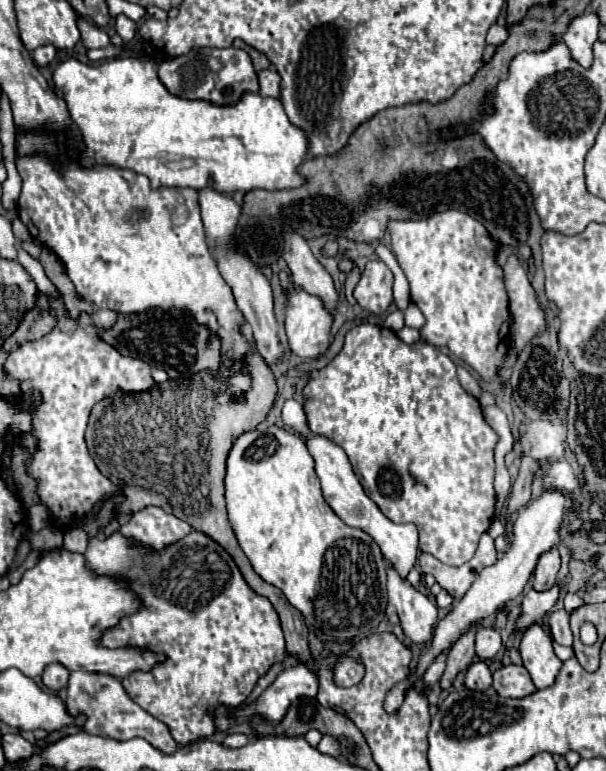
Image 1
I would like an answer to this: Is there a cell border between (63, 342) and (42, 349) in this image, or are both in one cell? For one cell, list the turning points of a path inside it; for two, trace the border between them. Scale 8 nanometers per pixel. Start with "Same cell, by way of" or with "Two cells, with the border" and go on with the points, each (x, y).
Same cell, by way of (54, 345)

